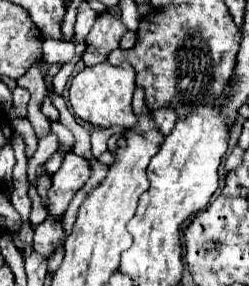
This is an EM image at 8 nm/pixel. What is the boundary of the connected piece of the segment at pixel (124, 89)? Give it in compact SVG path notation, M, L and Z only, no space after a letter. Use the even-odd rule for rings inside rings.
M101 63L95 67L85 67L77 73L69 87L69 103L77 117L97 127L131 127L137 123L137 117L131 109L131 97L135 91L135 71L129 63L113 67L109 63Z

